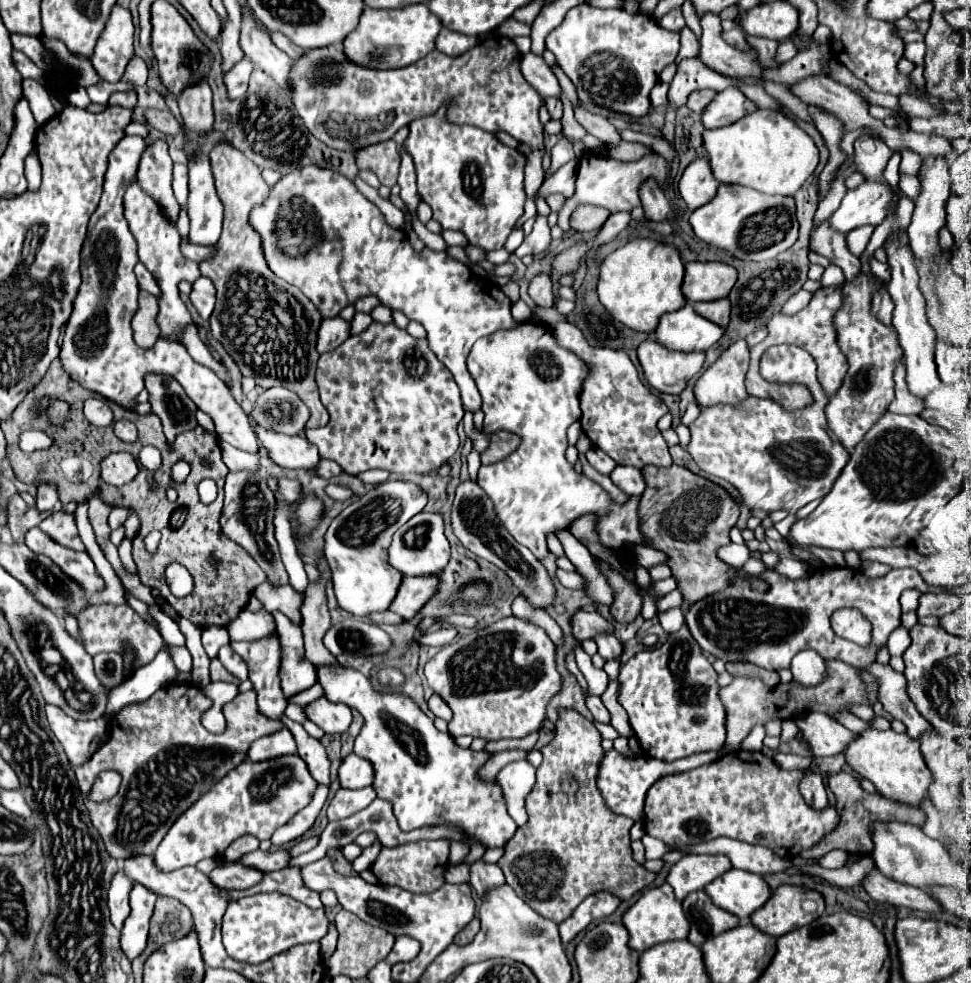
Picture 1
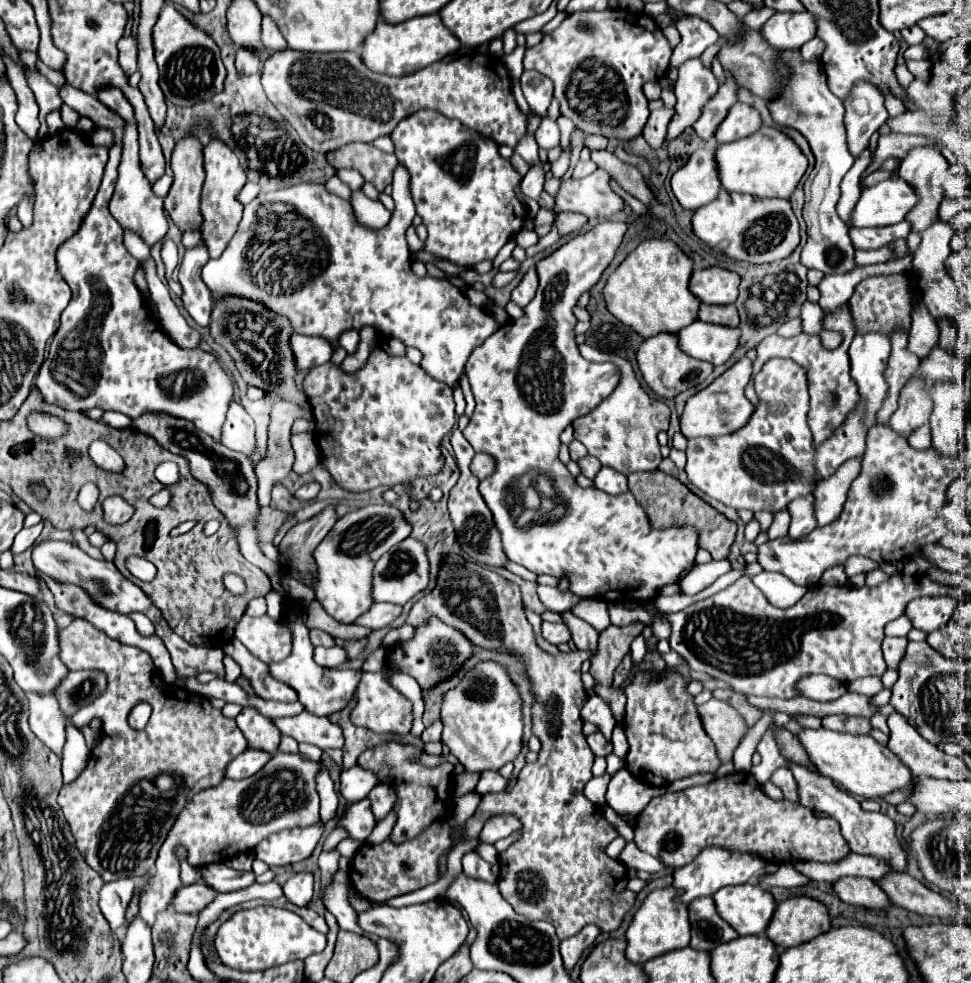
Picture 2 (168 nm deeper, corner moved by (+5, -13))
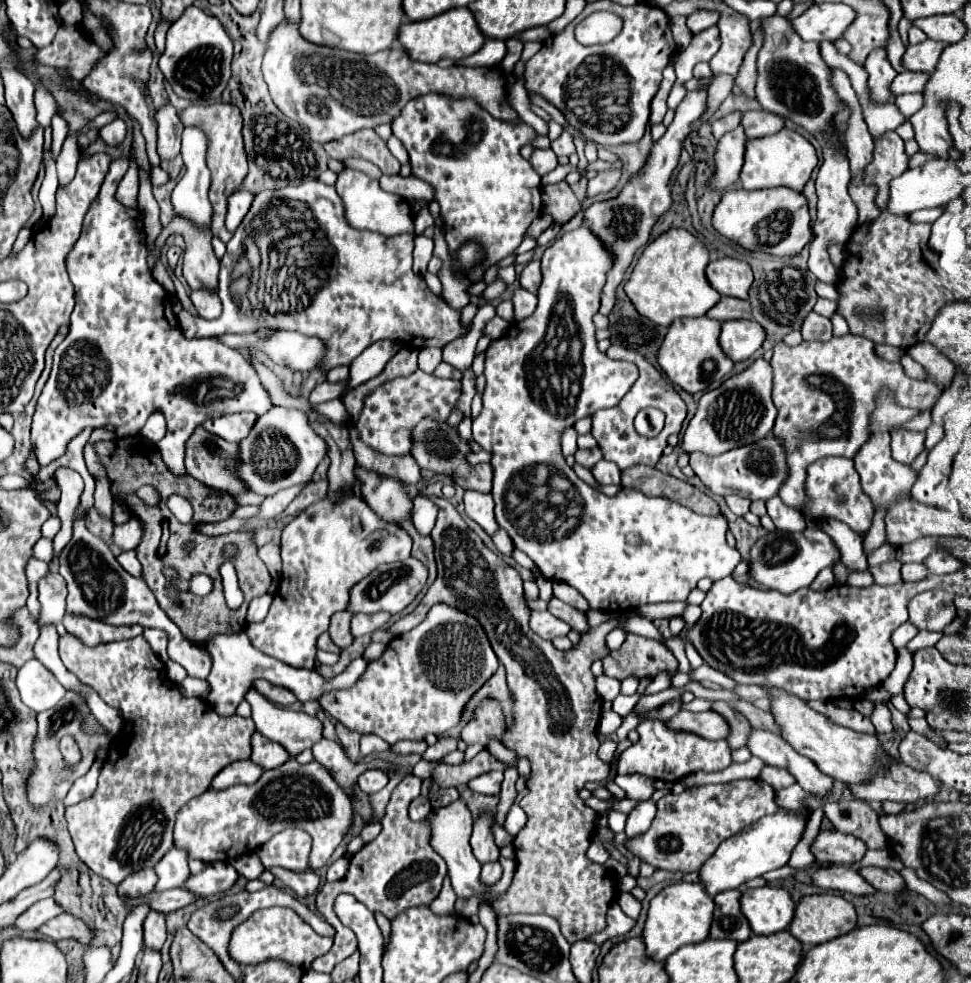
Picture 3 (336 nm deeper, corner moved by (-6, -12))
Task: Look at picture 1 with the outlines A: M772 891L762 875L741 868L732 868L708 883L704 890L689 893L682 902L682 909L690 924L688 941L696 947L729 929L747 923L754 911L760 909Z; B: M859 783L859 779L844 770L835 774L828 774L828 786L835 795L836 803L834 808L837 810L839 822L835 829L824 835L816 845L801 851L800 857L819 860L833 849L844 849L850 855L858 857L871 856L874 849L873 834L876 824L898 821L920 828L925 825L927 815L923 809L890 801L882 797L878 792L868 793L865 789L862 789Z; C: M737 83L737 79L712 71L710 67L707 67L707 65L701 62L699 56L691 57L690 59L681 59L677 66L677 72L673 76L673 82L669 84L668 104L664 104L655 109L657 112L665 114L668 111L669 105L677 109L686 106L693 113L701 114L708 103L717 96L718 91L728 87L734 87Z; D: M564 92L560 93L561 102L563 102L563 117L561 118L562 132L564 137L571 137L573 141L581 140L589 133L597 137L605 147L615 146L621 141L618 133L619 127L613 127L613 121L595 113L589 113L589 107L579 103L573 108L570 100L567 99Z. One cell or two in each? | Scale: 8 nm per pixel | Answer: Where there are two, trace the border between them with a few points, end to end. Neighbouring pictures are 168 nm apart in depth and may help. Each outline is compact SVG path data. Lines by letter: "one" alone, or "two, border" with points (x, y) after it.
A: two, border (704, 889), (706, 895), (716, 906), (732, 912), (741, 922)
B: one
C: two, border (717, 92), (713, 88), (708, 87), (695, 89), (686, 98), (686, 105)
D: two, border (574, 108), (574, 117), (587, 133)

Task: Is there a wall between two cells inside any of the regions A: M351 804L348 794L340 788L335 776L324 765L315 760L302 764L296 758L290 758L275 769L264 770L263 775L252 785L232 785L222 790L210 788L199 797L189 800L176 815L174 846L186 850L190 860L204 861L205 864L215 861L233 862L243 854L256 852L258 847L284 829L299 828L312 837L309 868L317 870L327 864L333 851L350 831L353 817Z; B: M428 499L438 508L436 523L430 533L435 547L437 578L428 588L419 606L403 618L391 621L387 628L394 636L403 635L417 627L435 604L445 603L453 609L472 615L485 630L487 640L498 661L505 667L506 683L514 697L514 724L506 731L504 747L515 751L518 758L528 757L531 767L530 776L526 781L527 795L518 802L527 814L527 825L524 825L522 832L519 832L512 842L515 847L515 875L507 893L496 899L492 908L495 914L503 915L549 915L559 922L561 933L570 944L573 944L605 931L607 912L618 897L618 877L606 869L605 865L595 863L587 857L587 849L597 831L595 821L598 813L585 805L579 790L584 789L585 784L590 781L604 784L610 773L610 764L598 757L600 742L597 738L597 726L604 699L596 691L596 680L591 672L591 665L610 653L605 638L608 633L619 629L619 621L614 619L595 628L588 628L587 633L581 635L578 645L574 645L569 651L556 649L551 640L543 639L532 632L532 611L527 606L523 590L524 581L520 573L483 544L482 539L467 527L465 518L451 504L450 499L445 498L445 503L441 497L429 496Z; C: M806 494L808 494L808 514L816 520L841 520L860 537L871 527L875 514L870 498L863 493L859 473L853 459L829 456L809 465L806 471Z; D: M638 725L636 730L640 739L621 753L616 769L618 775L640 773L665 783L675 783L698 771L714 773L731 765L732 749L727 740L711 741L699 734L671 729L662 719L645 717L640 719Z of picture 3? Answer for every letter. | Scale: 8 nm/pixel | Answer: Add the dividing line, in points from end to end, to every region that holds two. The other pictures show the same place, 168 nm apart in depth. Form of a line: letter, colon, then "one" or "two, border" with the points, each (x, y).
A: one
B: one
C: one
D: one

